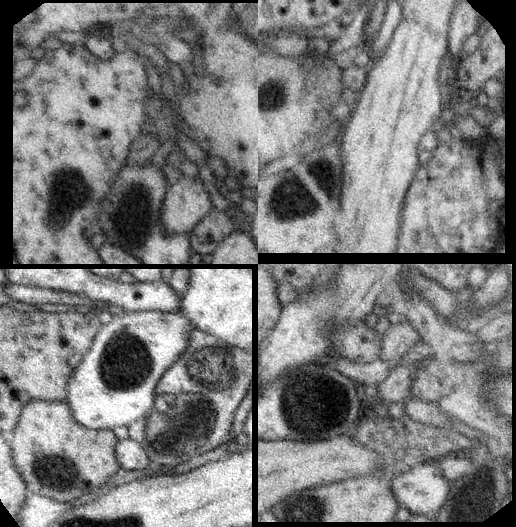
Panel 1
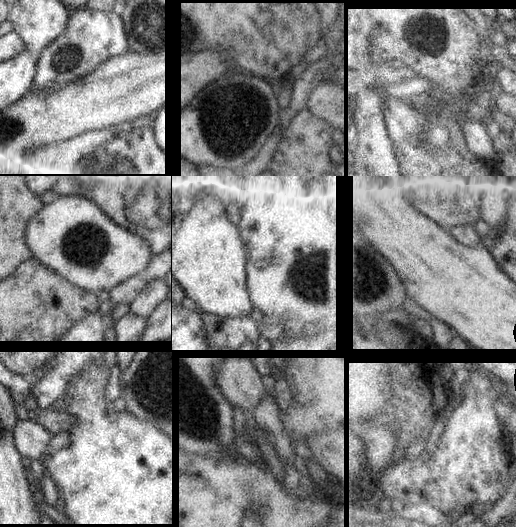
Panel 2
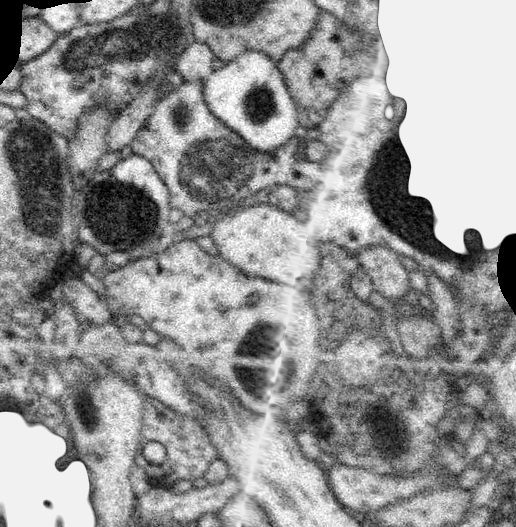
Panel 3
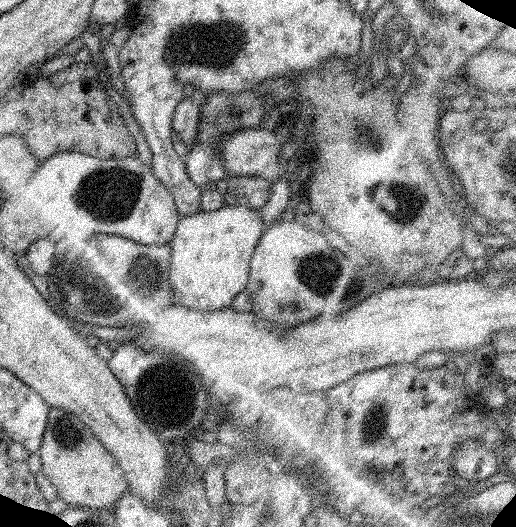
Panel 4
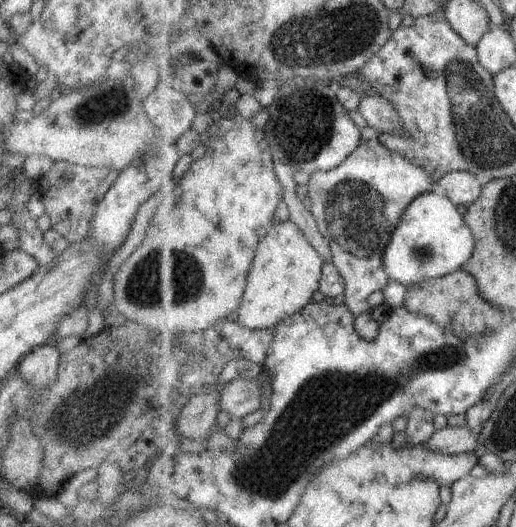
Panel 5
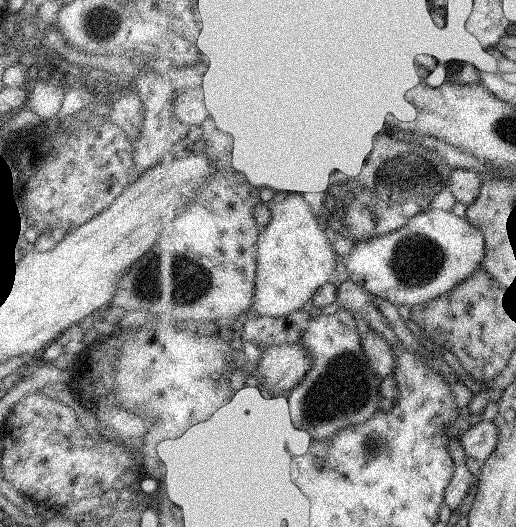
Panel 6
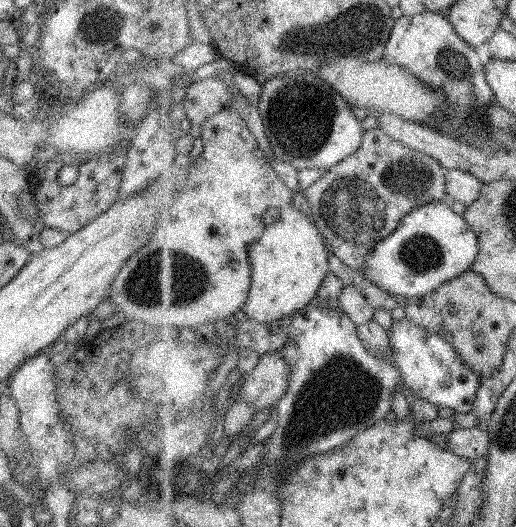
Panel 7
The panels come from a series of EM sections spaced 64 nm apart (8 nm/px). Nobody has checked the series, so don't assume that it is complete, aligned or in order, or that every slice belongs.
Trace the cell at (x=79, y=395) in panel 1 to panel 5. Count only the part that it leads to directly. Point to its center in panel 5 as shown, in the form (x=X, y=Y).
(x=433, y=241)

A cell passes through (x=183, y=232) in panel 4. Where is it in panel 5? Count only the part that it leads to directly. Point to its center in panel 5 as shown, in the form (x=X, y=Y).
(x=286, y=275)

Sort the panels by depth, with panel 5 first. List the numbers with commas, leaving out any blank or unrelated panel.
5, 3, 7, 2, 6, 1, 4

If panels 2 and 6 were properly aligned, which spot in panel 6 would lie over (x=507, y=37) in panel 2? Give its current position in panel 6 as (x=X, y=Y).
(x=20, y=27)

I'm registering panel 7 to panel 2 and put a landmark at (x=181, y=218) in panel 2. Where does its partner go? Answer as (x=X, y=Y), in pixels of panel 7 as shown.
(x=317, y=220)

